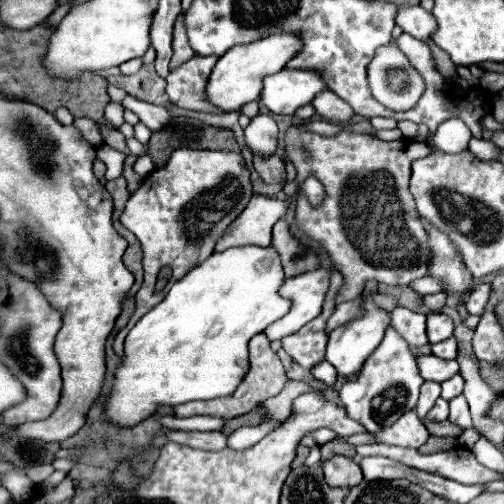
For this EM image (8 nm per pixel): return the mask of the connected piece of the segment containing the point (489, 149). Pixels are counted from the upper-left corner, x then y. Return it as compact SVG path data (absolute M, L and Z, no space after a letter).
M472 138L468 150L482 160L498 160L498 152L500 152L500 148L496 144L492 144L490 140L484 140L484 138Z

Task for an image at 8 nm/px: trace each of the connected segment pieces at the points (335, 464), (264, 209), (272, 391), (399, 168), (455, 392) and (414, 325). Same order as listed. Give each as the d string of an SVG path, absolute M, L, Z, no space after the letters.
M332 456L320 464L324 478L330 486L356 486L362 482L360 466L348 456Z
M254 194L242 214L226 228L216 244L216 252L224 252L232 246L270 246L272 226L284 216L286 202Z
M256 334L250 344L248 344L248 352L250 352L250 370L246 374L246 378L242 380L242 384L236 388L234 396L224 396L224 398L216 398L216 400L204 400L204 402L186 402L176 406L176 416L178 418L186 418L186 416L196 416L196 414L208 414L208 416L222 416L226 420L248 414L250 410L254 410L256 406L260 406L264 400L276 396L278 392L282 392L284 384L288 382L284 366L280 362L280 358L276 356L276 352L270 350L270 342L264 334Z
M292 126L286 132L286 156L296 166L296 180L304 182L308 176L316 176L326 188L326 198L318 208L312 208L300 196L296 202L296 224L326 250L334 262L332 266L344 278L336 306L358 298L368 280L388 286L410 286L428 274L432 260L430 242L408 190L412 160L428 154L428 144L406 138L384 142L368 134L350 132L320 136L302 130L302 126Z
M456 374L456 376L448 378L446 382L442 382L442 398L444 400L452 400L452 398L460 396L462 390L464 390L464 380L462 380L460 374Z
M396 308L396 330L408 340L410 346L428 344L426 338L426 316L408 308Z

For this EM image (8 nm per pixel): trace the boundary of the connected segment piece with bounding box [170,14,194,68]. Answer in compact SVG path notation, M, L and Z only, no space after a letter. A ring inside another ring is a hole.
M180 14L178 20L174 22L174 56L172 56L170 68L180 66L182 62L190 60L192 56L194 56L194 50L190 48L190 42L188 42L188 36L186 36L186 28L182 24L182 14Z

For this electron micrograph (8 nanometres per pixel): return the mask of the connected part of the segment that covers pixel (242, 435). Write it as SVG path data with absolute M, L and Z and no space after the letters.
M262 422L258 426L242 426L228 436L228 448L234 448L234 450L250 448L258 440L262 440L266 434L276 430L278 426L282 426L282 422Z

